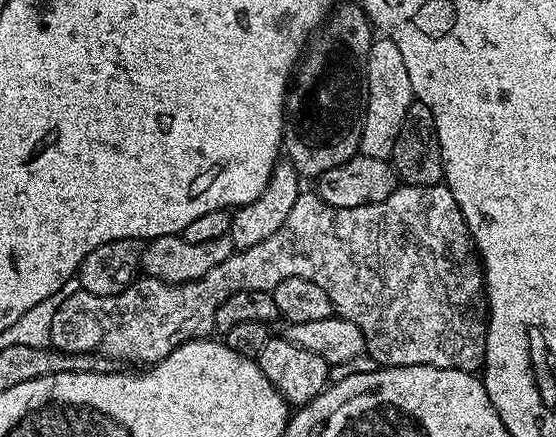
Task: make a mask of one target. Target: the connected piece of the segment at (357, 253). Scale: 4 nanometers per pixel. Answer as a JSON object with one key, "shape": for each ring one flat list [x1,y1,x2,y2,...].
{"shape":[[404,184,397,187,390,198,386,198,377,204,366,206,354,206,353,208,335,208,330,206,315,191,301,191,298,202,294,202,294,210,290,210,289,217,280,229,270,238,255,244,250,248,241,248,233,251,230,258,226,258,210,274,206,274,201,280,195,280,186,284,167,284,156,276,145,275,113,296,95,296,83,290,77,290,74,294,64,297,62,306,55,315,52,323,51,347,57,352,69,354,95,354,103,356,145,356,148,362,159,362,166,359,178,346,182,346,191,340,203,340,213,335,216,328,216,315,224,302,239,292,271,292,278,286,278,282,286,282,286,278,306,278,310,282,318,282,322,290,330,298,335,315,346,318,358,326,364,335,364,346,367,354,373,356,380,366,385,368,405,368,406,366,434,366,435,368,453,368,463,372,479,373,484,366,486,354,486,342,488,341,488,301,484,286,484,265,480,263,480,253,476,251,476,243,472,241,470,230,464,221,462,210,454,198,454,194,447,184]]}

